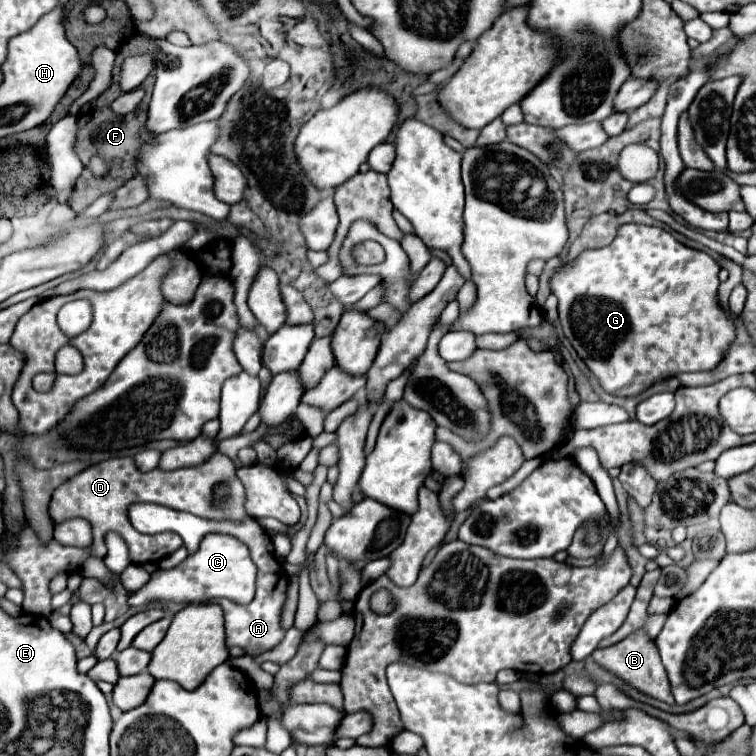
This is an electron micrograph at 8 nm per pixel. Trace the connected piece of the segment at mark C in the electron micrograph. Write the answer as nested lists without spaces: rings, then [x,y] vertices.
[[[209,533],[203,537],[199,549],[191,553],[173,569],[157,569],[151,573],[151,579],[129,597],[131,607],[145,605],[149,601],[173,601],[173,603],[199,603],[209,599],[225,597],[233,603],[247,605],[255,595],[255,575],[257,567],[251,561],[249,547],[233,535],[227,533]]]

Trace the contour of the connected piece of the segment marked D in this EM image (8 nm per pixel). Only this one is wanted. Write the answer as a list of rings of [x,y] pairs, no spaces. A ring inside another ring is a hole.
[[[219,451],[213,453],[201,465],[181,467],[175,471],[153,469],[149,473],[141,473],[135,467],[133,457],[119,457],[119,459],[109,459],[109,461],[91,465],[59,485],[59,489],[51,497],[49,515],[53,517],[55,523],[73,519],[73,517],[87,519],[93,525],[93,541],[95,541],[93,553],[101,559],[107,553],[107,545],[105,545],[107,533],[117,533],[125,539],[129,547],[131,563],[137,563],[137,565],[147,561],[161,561],[163,557],[167,557],[169,553],[181,547],[181,537],[171,531],[157,533],[157,535],[139,533],[129,521],[129,507],[133,503],[157,503],[175,511],[185,511],[185,513],[193,513],[207,519],[235,519],[237,521],[247,515],[243,509],[243,485],[237,477],[237,469],[233,461]],[[219,485],[225,485],[229,489],[227,497],[221,501],[215,499],[215,491]]]

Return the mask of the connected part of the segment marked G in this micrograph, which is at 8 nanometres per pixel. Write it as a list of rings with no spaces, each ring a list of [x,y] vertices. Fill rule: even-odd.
[[[621,225],[617,229],[617,235],[613,239],[613,243],[599,247],[599,249],[587,249],[583,251],[577,259],[573,259],[571,265],[563,265],[559,267],[549,285],[551,285],[551,293],[559,299],[559,321],[563,331],[567,333],[571,345],[575,347],[577,355],[585,361],[585,365],[589,367],[589,371],[597,377],[599,385],[617,397],[635,397],[639,393],[643,393],[645,389],[653,387],[655,383],[661,383],[673,375],[679,373],[687,373],[687,371],[709,371],[713,367],[719,365],[719,361],[723,359],[725,349],[729,347],[729,343],[735,337],[735,327],[731,323],[731,319],[727,317],[727,313],[723,311],[723,307],[717,301],[717,287],[719,287],[719,265],[717,261],[713,261],[707,253],[703,251],[695,251],[691,247],[685,247],[683,243],[679,243],[671,233],[667,233],[665,229],[659,227],[647,227],[647,225]]]

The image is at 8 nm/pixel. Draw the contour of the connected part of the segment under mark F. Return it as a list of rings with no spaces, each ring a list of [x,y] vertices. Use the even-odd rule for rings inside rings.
[[[154,70],[143,82],[143,88],[145,91],[149,91],[143,98],[143,105],[139,105],[133,113],[129,115],[115,115],[111,111],[111,103],[121,95],[121,89],[119,89],[119,83],[117,83],[117,75],[113,73],[113,81],[111,85],[91,103],[87,103],[79,115],[77,115],[77,141],[75,141],[75,153],[79,155],[79,159],[84,165],[85,171],[83,175],[77,179],[77,187],[73,189],[73,197],[69,201],[69,207],[75,211],[75,213],[81,213],[85,211],[97,197],[105,195],[105,193],[111,193],[115,191],[119,185],[123,185],[125,181],[129,181],[133,177],[133,169],[135,169],[135,153],[141,145],[145,145],[151,135],[143,129],[145,125],[145,119],[147,119],[147,106],[151,101],[152,89],[155,82]],[[91,157],[103,157],[103,161],[107,163],[109,167],[109,173],[107,177],[95,177],[91,171],[89,171],[89,161]]]

